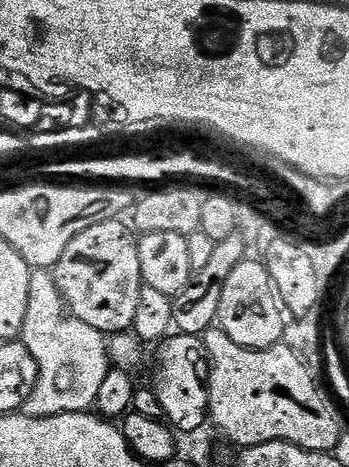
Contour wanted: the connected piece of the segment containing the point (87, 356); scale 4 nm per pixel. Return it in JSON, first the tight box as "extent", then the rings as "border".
{"extent":[22,272,110,417],"border":[[[33,272],[30,279],[30,303],[22,340],[38,363],[38,383],[34,395],[26,399],[25,417],[53,417],[63,413],[86,413],[95,406],[102,379],[106,379],[110,362],[105,334],[82,323],[68,309],[51,272]]]}

